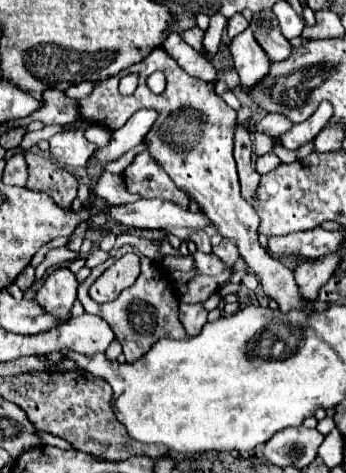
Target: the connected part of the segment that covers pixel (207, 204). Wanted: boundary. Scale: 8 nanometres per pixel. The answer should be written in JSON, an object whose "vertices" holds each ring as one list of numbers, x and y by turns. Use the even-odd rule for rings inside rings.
{"vertices":[[155,47,141,63,123,69,115,77,103,79,101,85,85,99,79,101,79,117,85,123,103,125,111,131,117,131,121,125,129,121,129,117,139,109,155,109,159,113,153,123,149,135,145,135,147,149,151,157,163,167,163,171,173,179,173,183,185,191,199,209,211,219,217,231,223,237,231,237,237,241,239,253,249,265,249,269,257,275,265,295,279,303,281,311,289,313,293,309,301,311,317,311,315,303,301,303,301,295,297,295,297,285,293,279,293,271,287,269,279,259,273,259,257,239,259,217,253,207,239,193,239,179,233,157,233,137,237,113,215,93,215,83,205,83,197,77,187,75,177,61,163,49],[161,71,167,79,167,87,161,95,153,95,147,87,147,75],[127,73,139,73,139,87,131,97,123,97,117,89,119,79]]}

